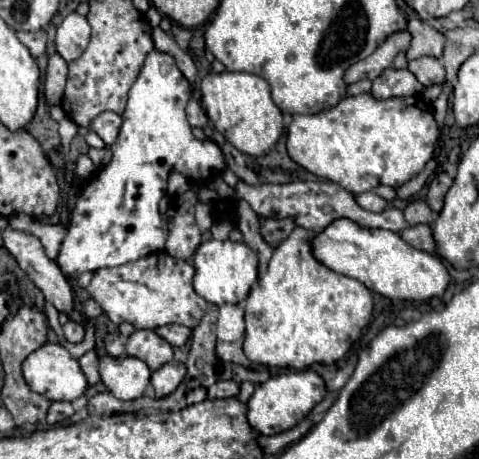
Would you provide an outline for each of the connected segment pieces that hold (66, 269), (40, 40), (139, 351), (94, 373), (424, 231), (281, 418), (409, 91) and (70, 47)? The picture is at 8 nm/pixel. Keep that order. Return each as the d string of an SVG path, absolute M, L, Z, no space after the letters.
M153 49L147 55L137 81L129 89L127 107L123 111L123 125L117 141L111 145L113 157L107 167L103 167L95 177L91 177L85 183L81 197L77 199L75 211L71 213L69 233L63 239L55 261L67 279L77 279L81 273L87 271L97 271L103 267L117 267L129 261L137 261L165 247L167 229L165 229L165 219L161 219L157 205L165 195L167 177L171 169L183 173L189 181L197 185L207 185L207 181L211 181L215 173L225 169L225 159L221 149L211 141L197 141L193 137L185 117L185 105L189 97L191 97L191 85L187 83L187 79L183 81L183 75L175 65L175 59L169 53Z
M43 29L33 31L33 33L25 33L25 31L17 31L19 41L31 51L33 57L39 57L45 53L45 43L47 43L47 33Z
M151 329L135 331L127 339L125 347L127 347L127 355L145 361L149 369L159 369L161 365L173 359L173 347Z
M87 351L87 353L79 359L79 365L81 365L81 371L85 373L89 385L95 385L95 383L101 381L99 371L97 371L97 353L95 353L95 351Z
M413 225L401 231L401 237L405 243L409 243L411 247L419 249L419 251L427 251L427 253L435 253L435 241L433 241L433 233L429 225Z
M291 371L277 377L267 379L265 383L255 387L255 393L247 401L247 421L251 429L259 435L277 435L291 427L295 427L311 409L315 403L323 399L327 393L323 379L313 371Z
M385 69L375 81L371 95L375 99L391 99L391 97L407 97L407 95L419 95L425 87L409 73L409 69Z
M69 13L63 19L63 23L57 27L57 37L55 37L57 53L67 63L79 59L89 43L89 35L91 35L91 29L87 19L77 13Z

